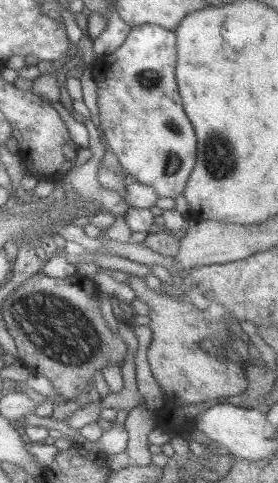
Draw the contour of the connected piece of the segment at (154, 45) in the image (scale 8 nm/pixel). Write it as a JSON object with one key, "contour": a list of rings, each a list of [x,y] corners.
{"contour":[[[140,24],[140,26],[131,27],[126,40],[114,50],[112,53],[107,53],[101,55],[97,58],[96,63],[93,65],[91,72],[93,73],[94,81],[97,85],[97,96],[99,105],[99,117],[100,117],[100,133],[106,135],[104,137],[104,142],[107,148],[109,148],[116,157],[118,157],[118,162],[120,162],[123,170],[126,170],[131,176],[132,180],[140,182],[142,184],[148,184],[156,188],[159,196],[162,198],[176,198],[179,194],[184,192],[186,184],[192,171],[194,170],[197,152],[196,152],[196,136],[194,136],[194,128],[190,124],[190,120],[186,118],[184,114],[184,108],[182,108],[182,98],[179,94],[179,87],[177,86],[176,79],[176,33],[174,31],[169,31],[167,28],[162,28],[157,24]]]}

